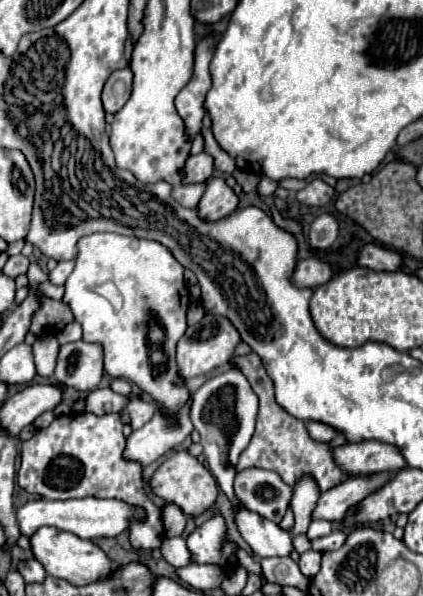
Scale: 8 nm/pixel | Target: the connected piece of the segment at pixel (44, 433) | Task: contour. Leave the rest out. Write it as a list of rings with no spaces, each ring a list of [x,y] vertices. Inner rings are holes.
[[[117,413],[111,415],[63,415],[49,427],[35,431],[35,435],[21,447],[21,469],[17,473],[19,485],[45,499],[77,499],[77,497],[113,497],[131,505],[141,505],[147,511],[145,523],[133,523],[131,545],[135,549],[159,549],[165,537],[159,509],[149,501],[141,483],[141,465],[125,461],[125,435]]]

